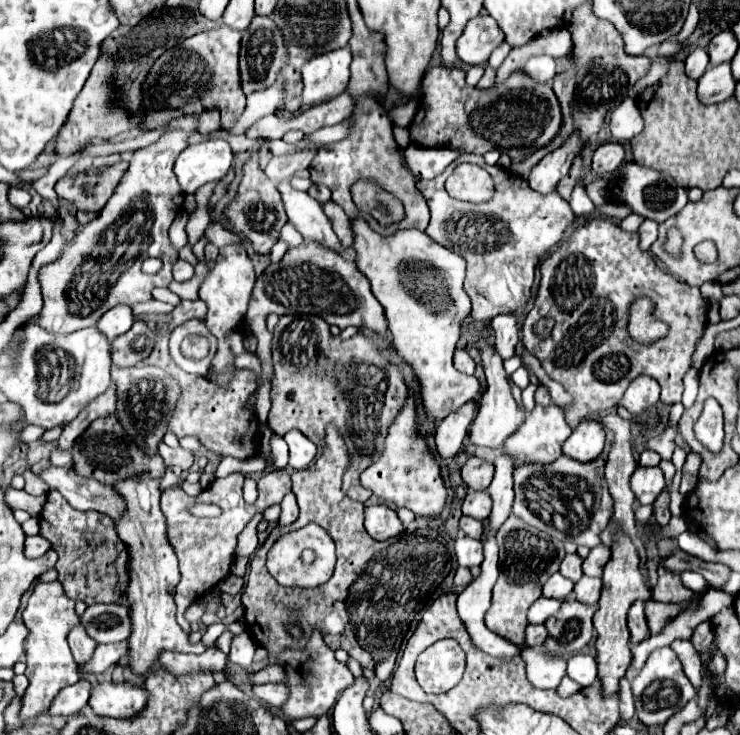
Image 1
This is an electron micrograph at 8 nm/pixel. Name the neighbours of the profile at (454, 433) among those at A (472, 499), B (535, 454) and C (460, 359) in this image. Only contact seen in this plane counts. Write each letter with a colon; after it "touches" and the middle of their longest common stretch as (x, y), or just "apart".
A: apart
B: apart
C: apart

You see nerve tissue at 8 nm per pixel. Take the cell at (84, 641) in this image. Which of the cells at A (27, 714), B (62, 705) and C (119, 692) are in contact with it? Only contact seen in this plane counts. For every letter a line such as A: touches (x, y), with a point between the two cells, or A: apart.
A: touches (69, 646)
B: apart
C: apart

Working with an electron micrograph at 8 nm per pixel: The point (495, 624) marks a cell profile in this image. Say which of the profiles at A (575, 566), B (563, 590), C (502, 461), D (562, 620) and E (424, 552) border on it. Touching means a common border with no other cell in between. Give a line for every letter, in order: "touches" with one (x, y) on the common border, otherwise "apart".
A: touches (561, 561)
B: touches (547, 580)
C: touches (503, 522)
D: apart
E: apart

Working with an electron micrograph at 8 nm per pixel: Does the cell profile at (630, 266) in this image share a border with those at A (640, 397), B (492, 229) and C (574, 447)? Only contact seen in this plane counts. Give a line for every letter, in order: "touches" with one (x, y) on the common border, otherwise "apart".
A: touches (637, 377)
B: touches (544, 258)
C: touches (584, 419)

